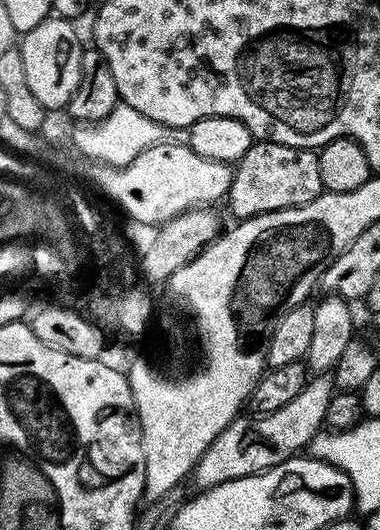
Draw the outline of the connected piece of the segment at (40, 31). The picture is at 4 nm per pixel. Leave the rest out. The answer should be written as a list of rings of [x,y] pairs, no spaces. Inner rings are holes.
[[[49,17],[34,25],[34,29],[23,32],[18,43],[22,53],[22,66],[26,68],[26,85],[30,85],[34,97],[38,97],[38,101],[42,101],[49,112],[56,111],[59,107],[60,110],[67,108],[82,77],[82,57],[86,47],[85,44],[80,44],[76,26],[75,22]]]

